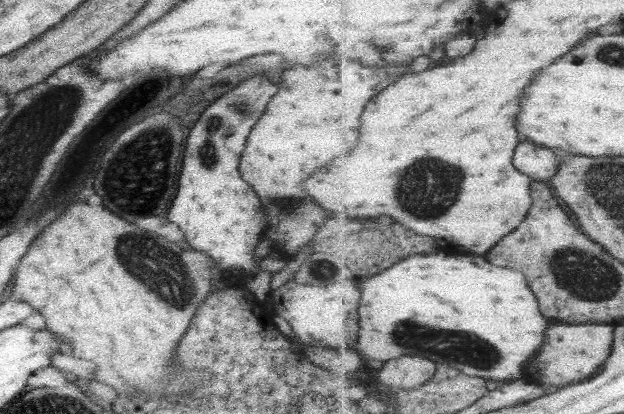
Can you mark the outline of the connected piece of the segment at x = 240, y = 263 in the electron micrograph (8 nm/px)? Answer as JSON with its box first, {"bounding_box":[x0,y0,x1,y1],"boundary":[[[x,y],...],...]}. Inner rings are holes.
{"bounding_box":[167,76,278,280],"boundary":[[[264,76],[242,80],[203,109],[184,145],[178,194],[171,202],[167,219],[183,232],[190,248],[208,254],[214,262],[213,271],[222,272],[223,280],[257,268],[258,259],[252,254],[266,228],[266,216],[252,188],[240,178],[238,164],[248,132],[276,92],[278,88]]]}

